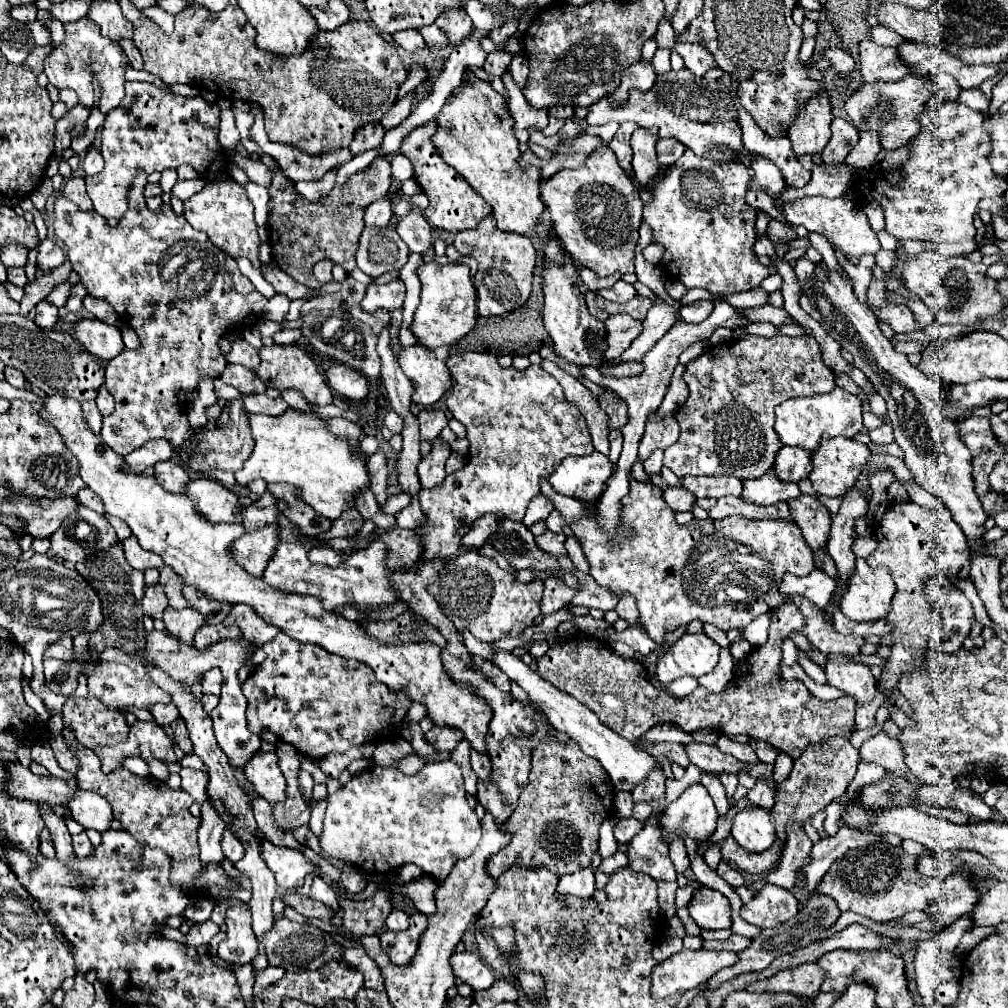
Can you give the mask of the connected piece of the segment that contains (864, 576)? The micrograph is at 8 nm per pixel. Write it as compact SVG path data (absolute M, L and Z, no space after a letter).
M856 559L856 573L842 597L840 611L852 621L878 621L888 615L896 585L884 567L872 569L864 559Z

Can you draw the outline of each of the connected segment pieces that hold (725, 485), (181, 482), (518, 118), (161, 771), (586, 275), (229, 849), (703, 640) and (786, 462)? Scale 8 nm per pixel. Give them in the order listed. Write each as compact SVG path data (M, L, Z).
M730 475L718 477L682 477L682 487L688 489L696 499L700 497L726 497L726 495L740 495L742 481Z
M162 461L162 463L154 465L154 469L156 469L154 477L158 479L158 483L164 489L174 491L174 493L184 493L184 489L188 487L188 481L190 481L188 473L174 461Z
M508 71L502 75L502 81L504 81L504 85L508 89L508 97L510 97L510 115L516 121L514 123L516 139L520 143L528 143L530 131L534 131L534 129L542 131L548 125L548 113L538 113L526 105L526 99L524 99L520 87L514 83L514 79Z
M142 749L142 759L148 761L148 765L150 765L150 775L152 775L152 777L156 777L158 781L166 781L166 779L168 779L168 767L166 767L164 763L160 763L158 759L154 759L148 749Z
M580 269L580 279L582 279L582 283L590 289L590 291L598 291L598 289L604 289L604 287L612 287L618 279L620 279L620 273L614 273L614 275L610 275L610 277L598 277L596 273L592 273L590 269Z
M226 831L224 835L222 835L222 851L224 851L224 857L228 859L228 861L232 861L232 863L236 863L236 861L240 861L242 857L244 857L244 847L242 847L242 843L230 833L230 831Z
M684 633L662 657L656 661L656 675L662 683L678 677L700 677L710 673L718 663L720 647L704 633Z
M786 445L784 449L780 449L776 457L776 465L774 465L776 477L780 477L780 481L794 481L794 483L808 477L808 473L812 471L810 455L812 453L806 449Z

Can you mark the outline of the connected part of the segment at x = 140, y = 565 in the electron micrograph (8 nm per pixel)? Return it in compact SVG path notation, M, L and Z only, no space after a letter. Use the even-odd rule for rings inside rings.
M130 535L128 539L124 539L122 545L124 545L126 559L128 559L128 563L130 563L134 569L144 571L144 569L150 569L150 567L156 567L156 569L158 569L158 567L164 565L164 561L160 561L160 555L148 553L146 549L142 549L140 543L136 541L136 537L132 537L132 535Z

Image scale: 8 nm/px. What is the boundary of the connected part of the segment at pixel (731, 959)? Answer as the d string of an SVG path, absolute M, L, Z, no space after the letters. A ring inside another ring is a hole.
M682 949L670 955L666 961L658 963L652 971L652 997L670 997L680 991L698 987L698 983L708 981L720 969L730 967L738 961L734 951L708 951L708 949Z

